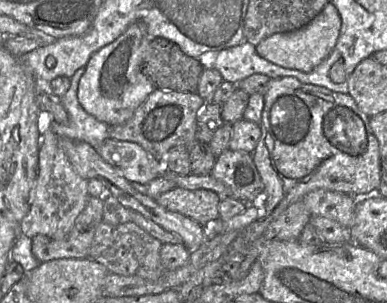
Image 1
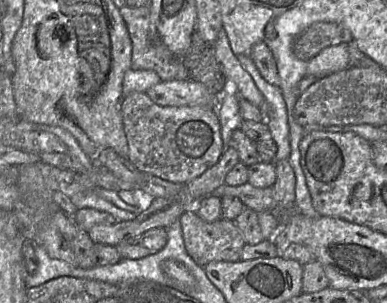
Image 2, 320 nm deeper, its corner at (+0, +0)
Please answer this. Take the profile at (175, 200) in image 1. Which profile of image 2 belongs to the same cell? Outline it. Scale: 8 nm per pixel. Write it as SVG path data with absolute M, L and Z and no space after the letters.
M195 208L179 218L185 248L202 268L210 262L242 260L245 243L235 221L221 218L215 222L202 220Z

